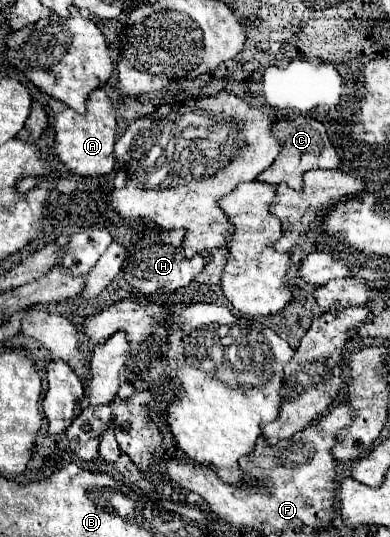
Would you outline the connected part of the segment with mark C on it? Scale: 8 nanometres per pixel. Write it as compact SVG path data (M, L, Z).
M285 118L273 124L273 136L281 142L281 152L261 176L257 176L257 182L269 182L269 184L287 184L293 190L303 188L303 172L315 170L315 168L339 168L339 156L335 148L329 142L329 136L325 132L325 126L313 118Z

